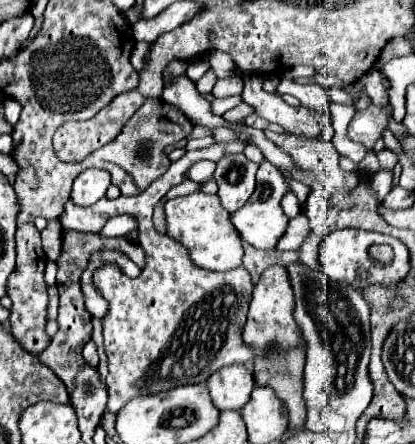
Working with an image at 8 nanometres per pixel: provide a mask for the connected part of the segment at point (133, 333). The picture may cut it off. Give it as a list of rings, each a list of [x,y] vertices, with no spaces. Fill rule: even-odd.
[[[238,132],[240,142],[232,142],[232,144],[216,144],[204,150],[194,150],[194,152],[186,152],[180,160],[172,162],[172,166],[168,168],[168,172],[164,176],[160,176],[158,180],[154,180],[142,194],[126,198],[120,196],[116,200],[110,198],[100,198],[96,204],[92,206],[76,206],[72,200],[68,200],[64,206],[64,214],[60,216],[60,223],[64,230],[76,230],[80,232],[99,232],[106,222],[118,214],[132,214],[138,220],[138,232],[140,232],[140,246],[146,252],[146,266],[140,272],[138,278],[128,278],[118,266],[114,264],[102,264],[100,268],[94,270],[92,282],[94,288],[104,296],[104,300],[108,302],[108,312],[102,318],[102,336],[104,336],[104,350],[108,356],[108,376],[106,376],[106,384],[108,384],[108,404],[106,404],[106,412],[118,412],[128,398],[132,396],[140,396],[140,394],[152,394],[152,392],[160,392],[160,390],[168,390],[168,388],[176,388],[176,386],[184,386],[184,384],[202,384],[206,382],[216,370],[230,366],[230,364],[246,364],[254,360],[254,350],[252,346],[248,346],[242,340],[242,328],[246,324],[246,312],[248,312],[248,304],[252,298],[252,278],[250,272],[244,266],[232,268],[228,272],[210,272],[206,268],[196,266],[190,256],[188,256],[188,248],[184,244],[178,244],[178,240],[172,240],[168,234],[160,234],[154,228],[152,222],[152,210],[154,204],[176,184],[186,180],[186,172],[188,168],[198,162],[198,160],[212,160],[218,162],[224,154],[238,154],[244,150],[244,134]]]

